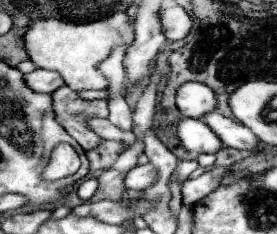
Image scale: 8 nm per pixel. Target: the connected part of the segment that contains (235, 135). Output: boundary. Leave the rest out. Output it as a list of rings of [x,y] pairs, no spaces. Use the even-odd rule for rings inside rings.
[[[208,112],[200,118],[218,138],[224,146],[230,148],[238,148],[238,150],[254,150],[258,146],[256,136],[252,136],[252,132],[248,132],[248,128],[244,128],[240,122],[222,116],[220,112]]]

